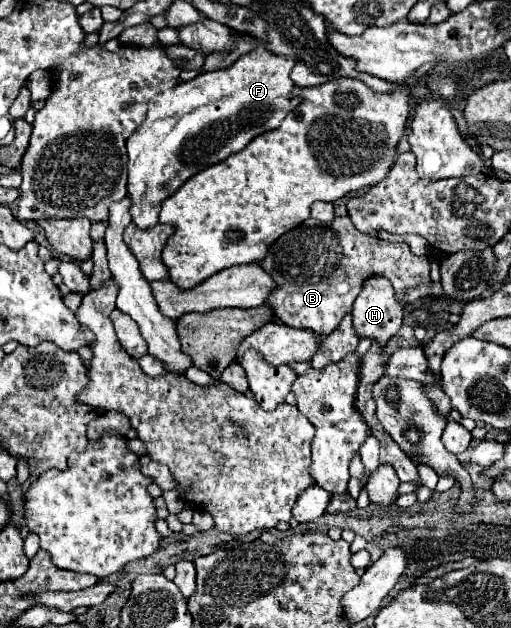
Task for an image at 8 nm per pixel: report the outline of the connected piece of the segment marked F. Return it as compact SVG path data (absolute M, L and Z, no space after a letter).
M254 48L252 52L240 56L230 68L198 74L190 82L180 82L174 90L160 92L152 98L148 114L140 128L128 138L128 198L132 200L130 216L136 228L148 230L158 224L158 212L164 198L174 194L188 178L200 170L226 160L228 156L240 152L252 138L274 130L280 126L284 116L300 104L298 96L292 96L290 90L294 82L290 80L292 58L276 56L268 50Z

